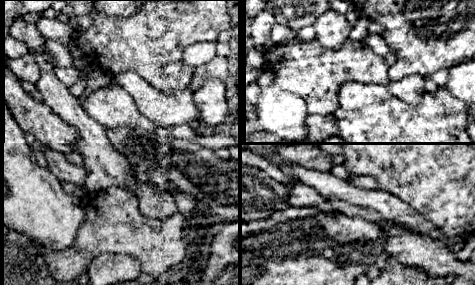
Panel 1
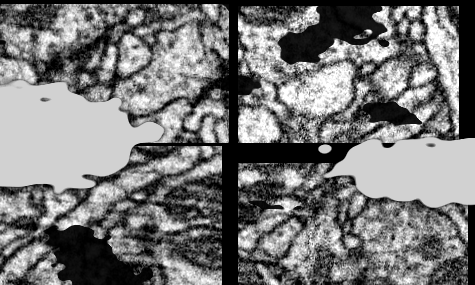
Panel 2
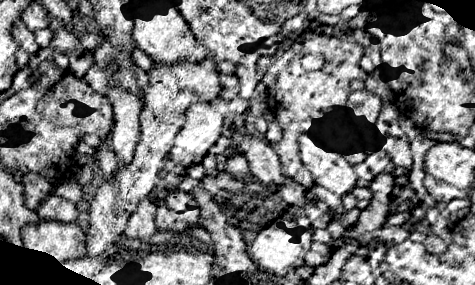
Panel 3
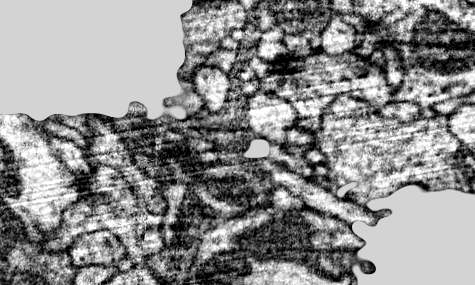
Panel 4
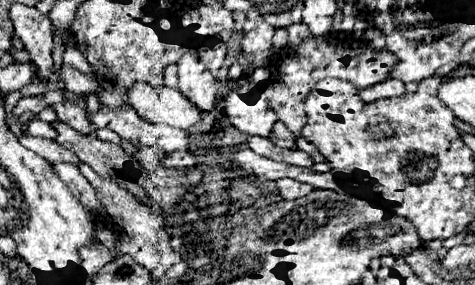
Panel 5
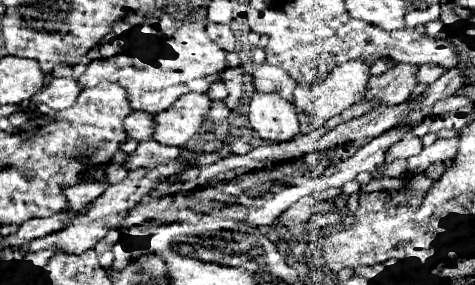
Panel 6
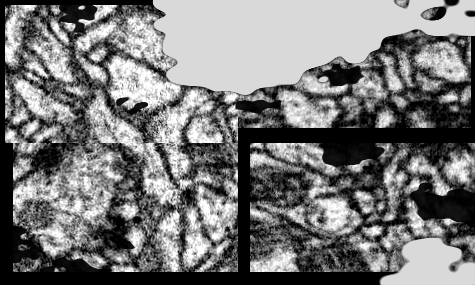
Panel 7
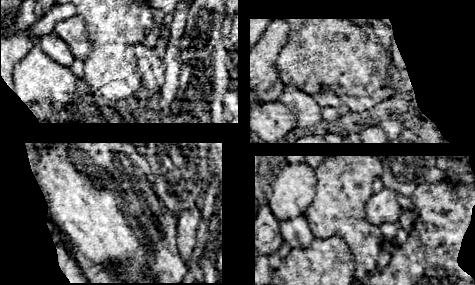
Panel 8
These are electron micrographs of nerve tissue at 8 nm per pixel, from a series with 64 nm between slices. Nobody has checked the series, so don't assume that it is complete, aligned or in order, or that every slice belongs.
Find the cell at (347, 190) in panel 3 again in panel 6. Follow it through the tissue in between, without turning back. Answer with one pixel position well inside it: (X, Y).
(174, 128)

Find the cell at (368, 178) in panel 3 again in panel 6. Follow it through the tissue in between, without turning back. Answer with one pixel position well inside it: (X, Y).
(138, 126)

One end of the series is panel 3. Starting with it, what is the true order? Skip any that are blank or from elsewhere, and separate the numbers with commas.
3, 7, 2, 6, 8, 1, 4, 5

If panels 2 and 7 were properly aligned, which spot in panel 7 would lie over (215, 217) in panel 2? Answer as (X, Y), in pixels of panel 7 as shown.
(254, 202)

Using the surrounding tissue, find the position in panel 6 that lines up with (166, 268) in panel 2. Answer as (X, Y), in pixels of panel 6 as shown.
(182, 265)

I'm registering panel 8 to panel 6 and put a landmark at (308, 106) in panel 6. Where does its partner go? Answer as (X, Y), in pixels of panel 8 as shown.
(262, 82)

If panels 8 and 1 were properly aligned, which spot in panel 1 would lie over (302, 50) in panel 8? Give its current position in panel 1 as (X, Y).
(153, 59)

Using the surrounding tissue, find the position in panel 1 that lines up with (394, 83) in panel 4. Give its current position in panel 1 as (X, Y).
(391, 59)

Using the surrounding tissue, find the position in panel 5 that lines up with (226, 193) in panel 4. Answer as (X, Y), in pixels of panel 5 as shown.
(233, 196)

